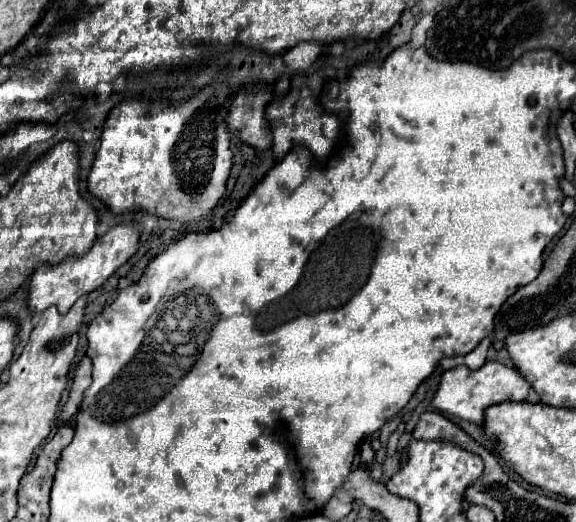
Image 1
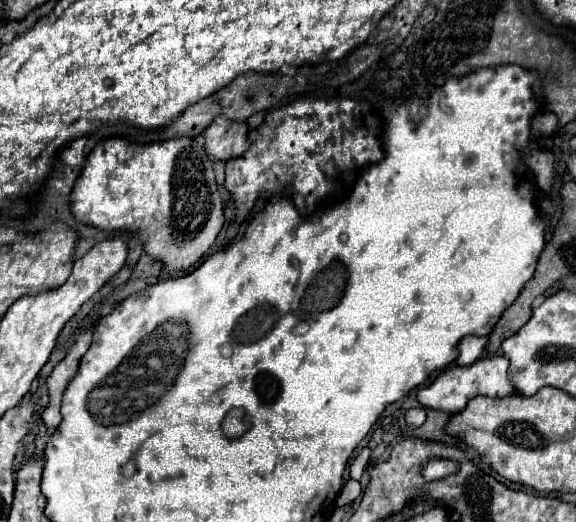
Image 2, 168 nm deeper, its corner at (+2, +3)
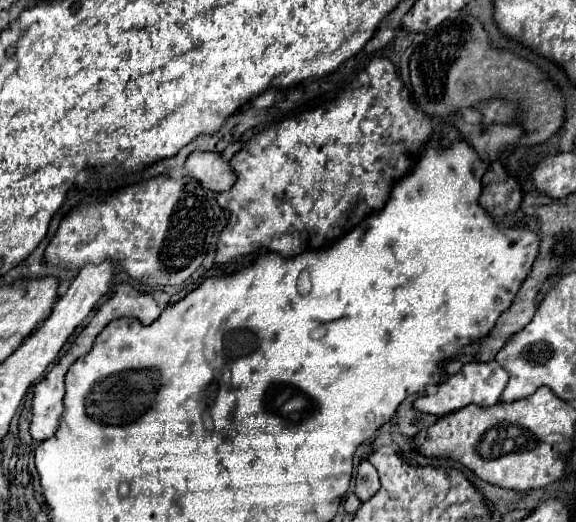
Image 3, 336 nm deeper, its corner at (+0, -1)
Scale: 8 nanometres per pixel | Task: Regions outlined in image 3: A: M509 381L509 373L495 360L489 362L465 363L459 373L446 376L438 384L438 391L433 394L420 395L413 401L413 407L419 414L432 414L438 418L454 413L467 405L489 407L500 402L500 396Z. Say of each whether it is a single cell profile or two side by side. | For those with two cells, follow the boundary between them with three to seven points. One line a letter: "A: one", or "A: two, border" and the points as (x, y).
A: one

